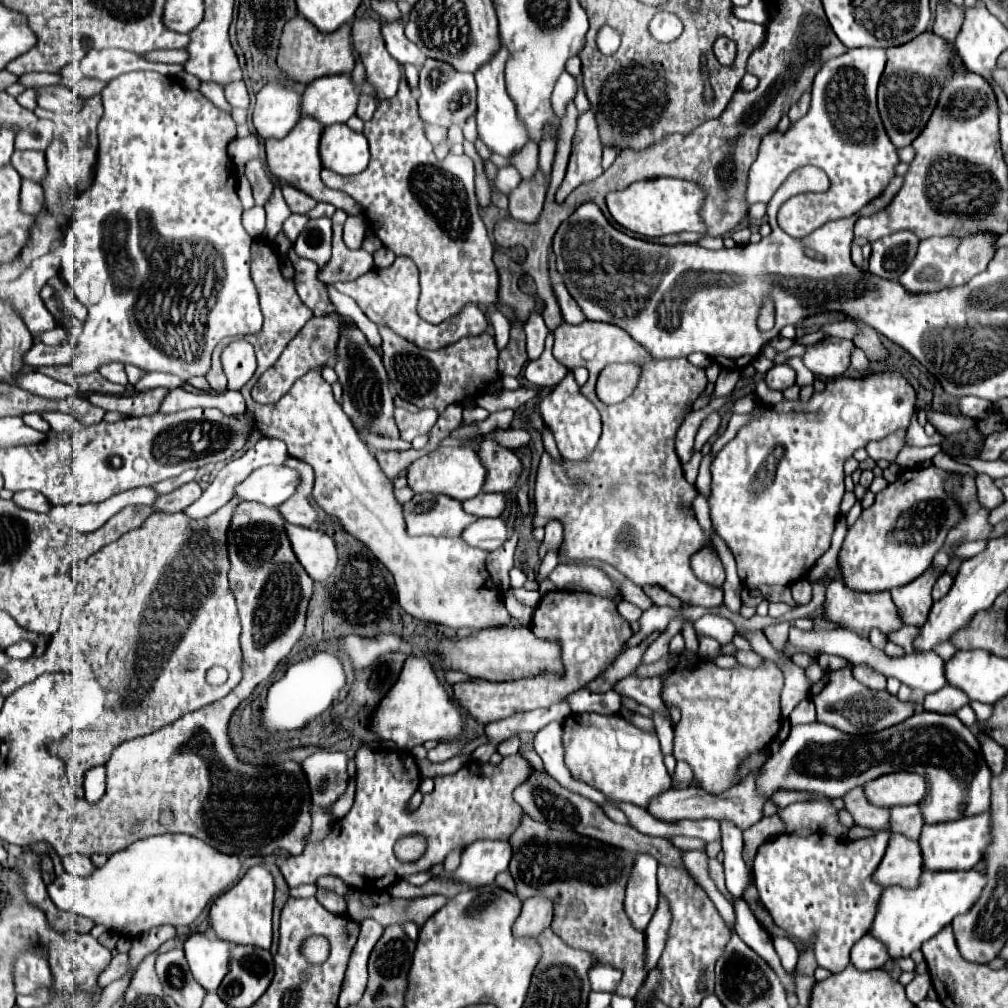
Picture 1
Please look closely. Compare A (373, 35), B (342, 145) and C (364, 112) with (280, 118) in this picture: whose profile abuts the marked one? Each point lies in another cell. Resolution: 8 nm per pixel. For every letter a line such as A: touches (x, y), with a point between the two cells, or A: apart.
A: apart
B: apart
C: apart

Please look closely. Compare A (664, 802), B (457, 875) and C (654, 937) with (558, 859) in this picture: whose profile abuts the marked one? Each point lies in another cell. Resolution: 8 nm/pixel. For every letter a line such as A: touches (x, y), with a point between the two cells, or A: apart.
A: apart
B: touches (510, 854)
C: touches (644, 953)

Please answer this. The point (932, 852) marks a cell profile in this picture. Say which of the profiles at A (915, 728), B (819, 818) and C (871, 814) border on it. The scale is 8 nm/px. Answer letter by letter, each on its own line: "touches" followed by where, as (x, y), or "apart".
A: touches (957, 818)
B: apart
C: apart

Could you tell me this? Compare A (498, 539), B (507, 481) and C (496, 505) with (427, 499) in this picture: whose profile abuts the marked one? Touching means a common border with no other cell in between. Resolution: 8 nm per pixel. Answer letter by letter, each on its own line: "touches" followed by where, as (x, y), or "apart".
A: touches (468, 526)
B: apart
C: touches (467, 511)

